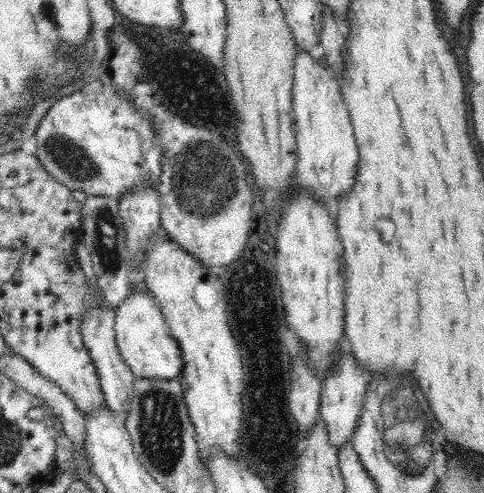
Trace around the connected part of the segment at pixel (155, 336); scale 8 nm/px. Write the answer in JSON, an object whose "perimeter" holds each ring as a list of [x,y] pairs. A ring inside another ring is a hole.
{"perimeter":[[[149,292],[132,293],[116,307],[115,339],[119,351],[135,377],[173,379],[183,373],[183,360],[178,341],[172,338],[162,309]]]}

